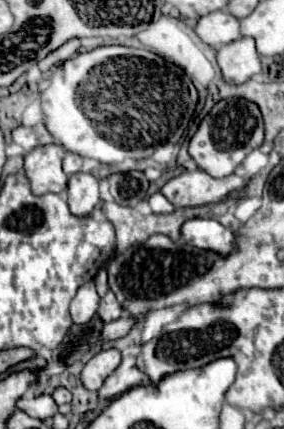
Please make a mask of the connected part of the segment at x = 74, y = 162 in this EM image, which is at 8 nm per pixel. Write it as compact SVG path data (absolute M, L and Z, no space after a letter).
M67 153L65 161L63 161L63 171L65 171L65 175L73 175L73 173L81 171L81 165L83 165L83 157L81 155Z

